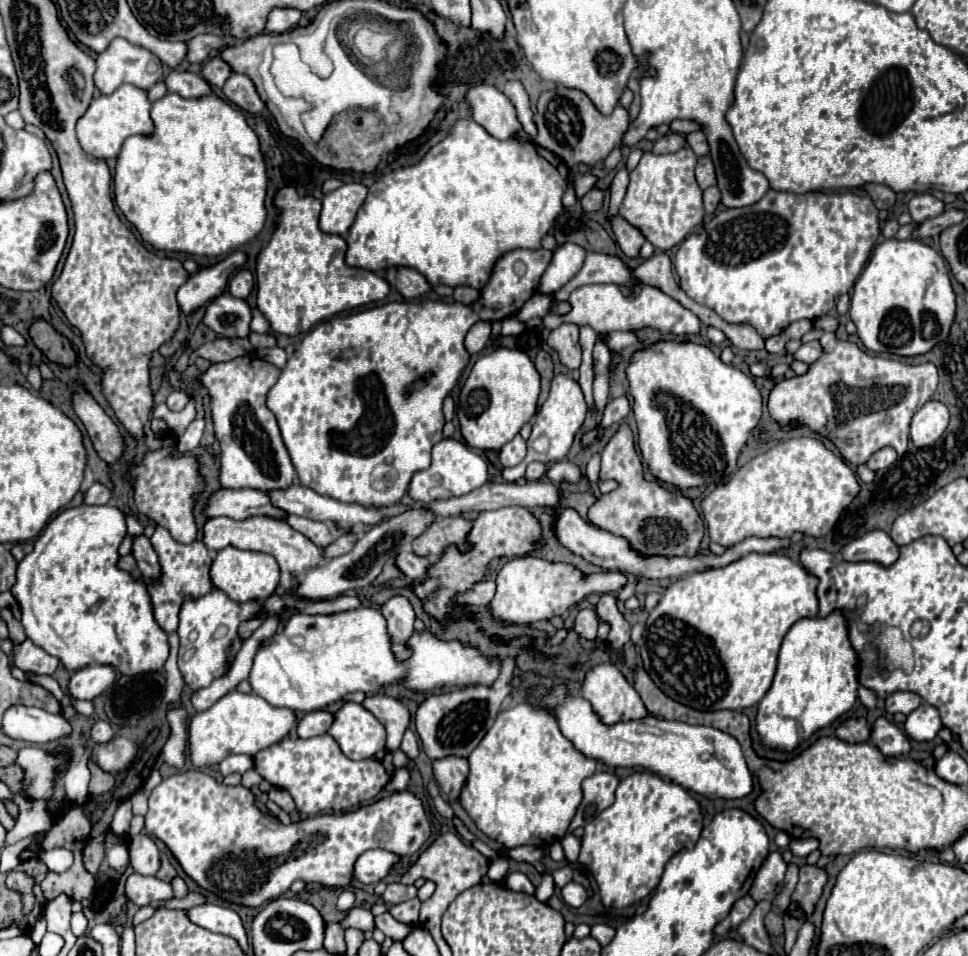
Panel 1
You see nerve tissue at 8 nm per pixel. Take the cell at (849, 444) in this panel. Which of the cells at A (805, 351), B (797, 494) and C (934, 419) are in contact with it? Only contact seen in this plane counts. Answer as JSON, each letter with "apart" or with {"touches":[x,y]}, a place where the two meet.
{"A":{"touches":[821,355]},"B":{"touches":[845,459]},"C":{"touches":[912,418]}}

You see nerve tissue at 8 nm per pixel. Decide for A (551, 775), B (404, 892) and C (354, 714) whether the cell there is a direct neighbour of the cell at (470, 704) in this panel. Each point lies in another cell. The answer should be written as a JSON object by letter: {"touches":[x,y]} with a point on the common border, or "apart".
{"A":{"touches":[484,734]},"B":"apart","C":"apart"}

